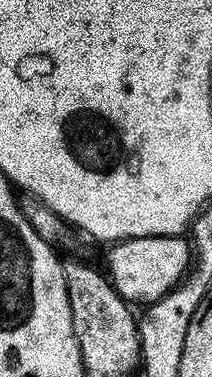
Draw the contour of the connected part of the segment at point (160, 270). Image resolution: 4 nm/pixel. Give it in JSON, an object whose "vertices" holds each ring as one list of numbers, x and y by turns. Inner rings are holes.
{"vertices":[[176,235,173,237,128,237,125,241,114,242,107,253,106,276,111,285,121,297,128,303,134,303,136,306,148,307,155,301,161,300,168,292,175,288,189,272,189,266,193,261,193,249,186,236]]}

